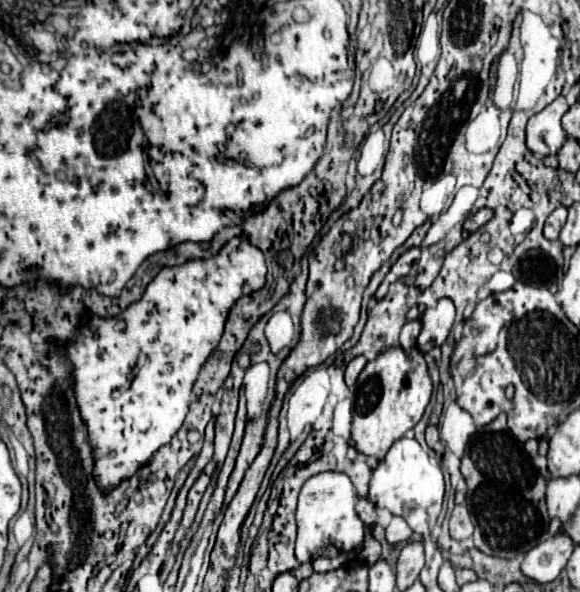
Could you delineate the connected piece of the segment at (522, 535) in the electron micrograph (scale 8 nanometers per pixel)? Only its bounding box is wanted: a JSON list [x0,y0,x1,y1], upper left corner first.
[462,413,550,559]

